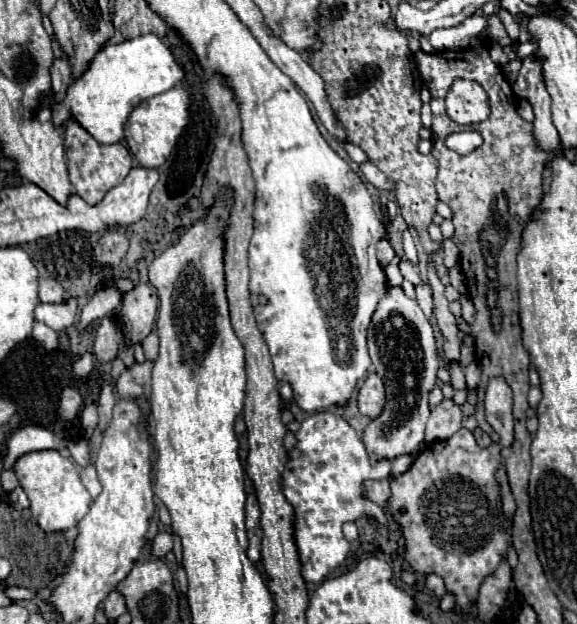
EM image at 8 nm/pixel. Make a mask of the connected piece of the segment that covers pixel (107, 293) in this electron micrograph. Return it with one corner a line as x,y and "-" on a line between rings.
102,289
98,291
88,305
84,305
84,309
80,311
80,321
78,321
78,329
84,331
86,327
90,327
94,321
104,319
118,303
120,303
122,295
116,289

